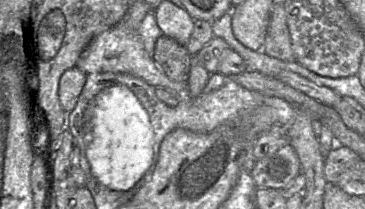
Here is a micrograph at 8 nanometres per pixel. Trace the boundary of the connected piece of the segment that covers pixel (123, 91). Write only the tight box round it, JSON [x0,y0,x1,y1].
[85,86,154,193]

